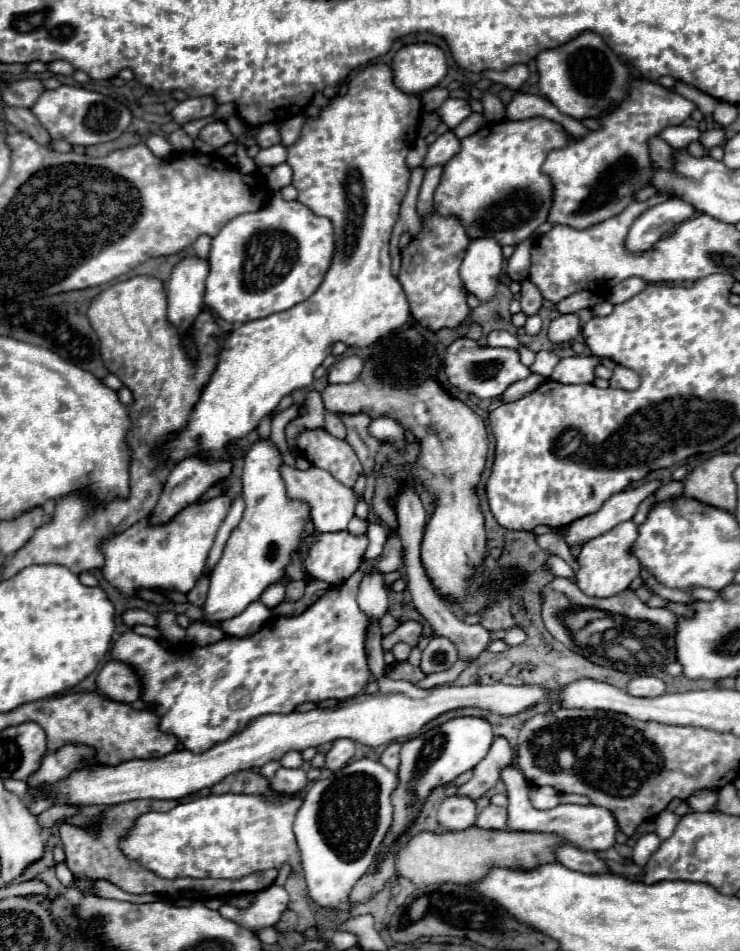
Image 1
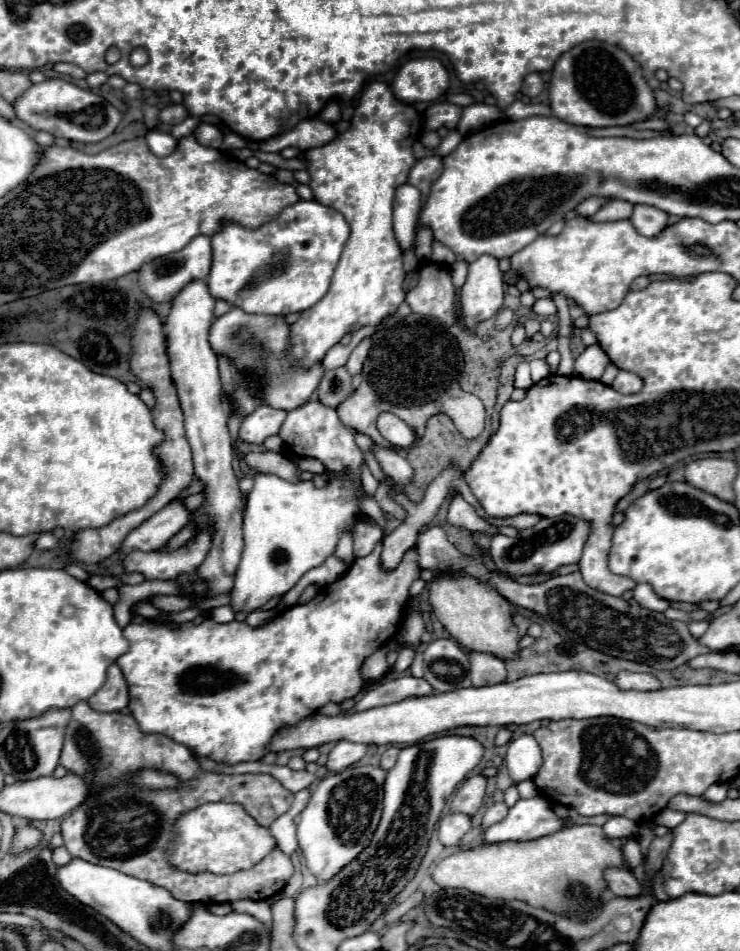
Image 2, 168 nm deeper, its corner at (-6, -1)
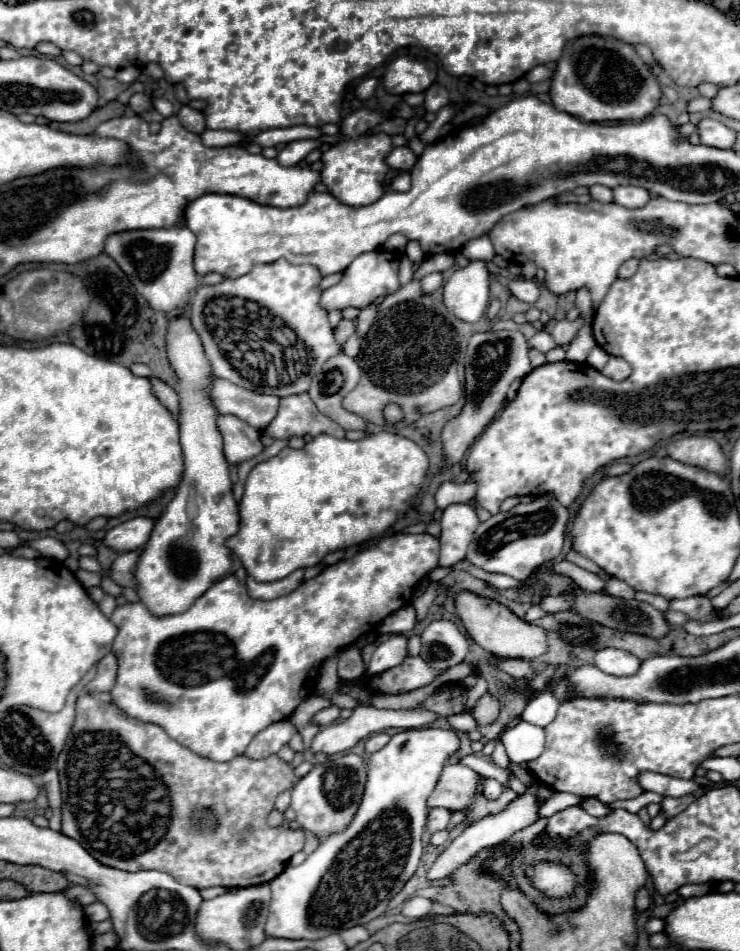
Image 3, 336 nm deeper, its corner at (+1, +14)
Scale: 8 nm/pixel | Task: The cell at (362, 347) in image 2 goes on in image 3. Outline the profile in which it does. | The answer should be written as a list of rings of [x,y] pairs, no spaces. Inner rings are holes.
[[[370,304],[370,306],[366,306],[366,308],[360,310],[360,314],[358,314],[358,326],[356,326],[356,332],[360,336],[364,336],[368,332],[368,328],[374,324],[378,310],[380,310],[380,304]]]

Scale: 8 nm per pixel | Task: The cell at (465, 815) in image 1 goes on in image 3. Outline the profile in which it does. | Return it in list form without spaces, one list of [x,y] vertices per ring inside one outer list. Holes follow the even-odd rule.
[[[432,808],[432,810],[428,812],[426,830],[428,830],[430,834],[434,834],[434,832],[438,832],[438,830],[444,830],[444,828],[448,826],[450,816],[452,816],[452,812],[446,810],[446,808]]]

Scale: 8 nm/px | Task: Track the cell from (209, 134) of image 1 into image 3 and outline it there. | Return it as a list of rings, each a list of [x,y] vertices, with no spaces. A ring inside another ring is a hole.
[[[182,106],[182,108],[176,112],[176,118],[180,120],[180,124],[182,124],[186,130],[190,130],[190,132],[194,132],[194,134],[202,134],[202,132],[206,130],[206,122],[204,122],[202,112],[198,112],[198,110],[190,108],[190,106]]]

